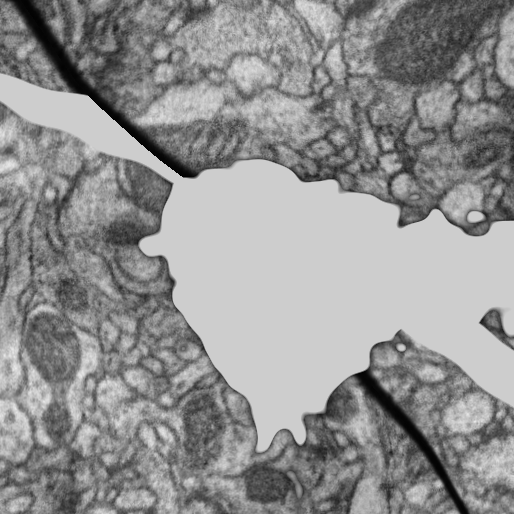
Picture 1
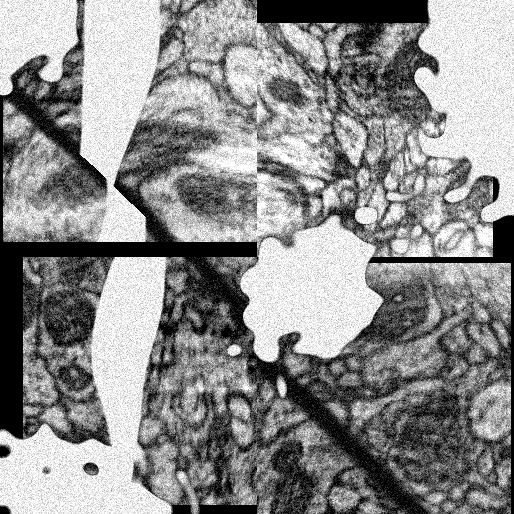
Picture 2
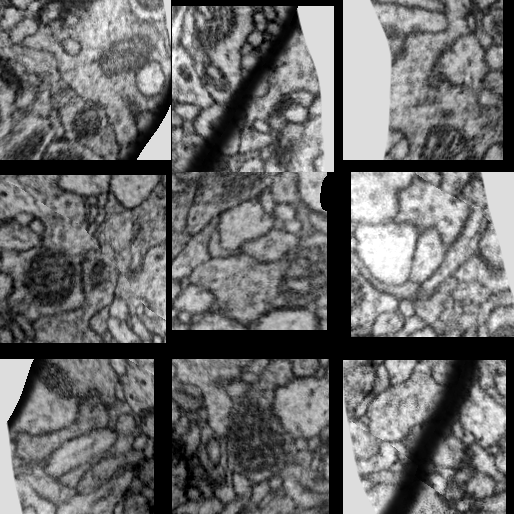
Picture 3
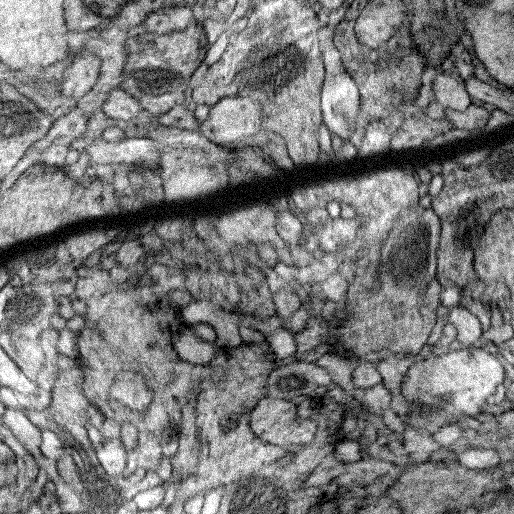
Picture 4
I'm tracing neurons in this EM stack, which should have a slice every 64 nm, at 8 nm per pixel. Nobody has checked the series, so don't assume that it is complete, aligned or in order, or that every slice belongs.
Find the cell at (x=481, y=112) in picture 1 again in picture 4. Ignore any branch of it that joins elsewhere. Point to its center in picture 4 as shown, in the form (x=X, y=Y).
(x=476, y=117)

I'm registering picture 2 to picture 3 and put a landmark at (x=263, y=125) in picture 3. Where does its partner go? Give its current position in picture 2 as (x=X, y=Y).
(x=207, y=458)

